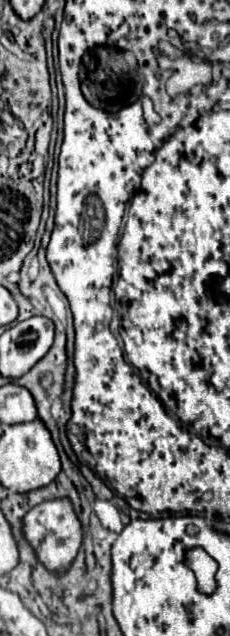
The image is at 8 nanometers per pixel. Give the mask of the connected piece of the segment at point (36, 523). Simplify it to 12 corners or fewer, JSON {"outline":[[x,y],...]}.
{"outline":[[67,498],[23,516],[37,560],[63,574],[81,546],[81,524]]}

